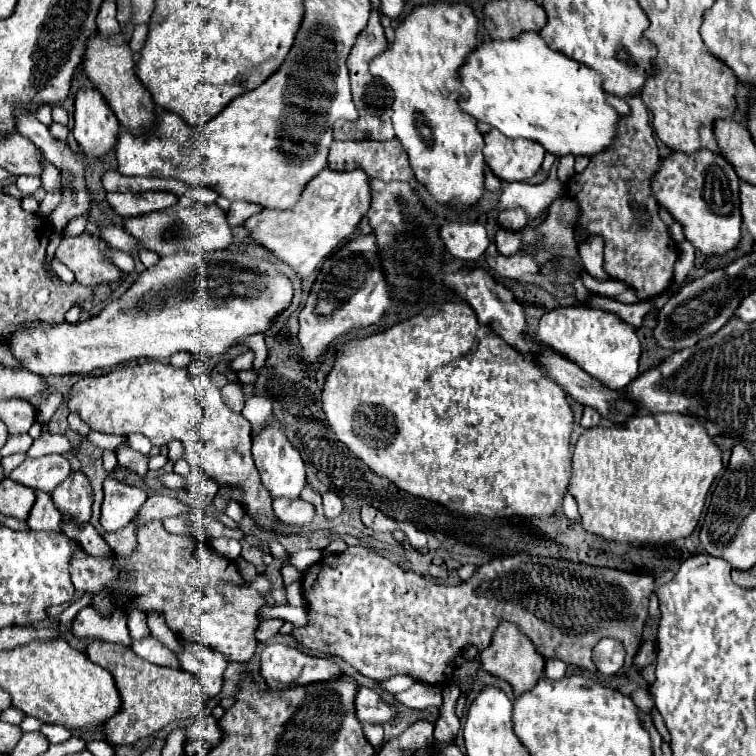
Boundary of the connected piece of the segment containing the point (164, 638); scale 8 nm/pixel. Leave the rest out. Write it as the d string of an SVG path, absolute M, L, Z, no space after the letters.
M148 613L148 627L150 627L150 633L160 639L168 649L172 649L174 653L178 653L178 641L174 637L174 633L168 631L168 625L164 621L164 615L158 615L158 613Z

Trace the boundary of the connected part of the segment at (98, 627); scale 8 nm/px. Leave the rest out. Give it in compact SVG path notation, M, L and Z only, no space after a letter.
M86 605L80 609L72 621L72 633L76 637L92 637L92 639L106 639L116 641L130 647L130 633L126 627L126 615L122 609L114 611L112 617L100 617L100 613Z

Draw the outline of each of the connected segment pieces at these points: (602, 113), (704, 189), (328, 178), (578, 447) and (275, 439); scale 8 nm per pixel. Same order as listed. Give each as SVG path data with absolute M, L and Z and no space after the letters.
M520 33L508 41L486 41L468 53L456 79L468 91L460 109L496 127L510 139L532 139L554 155L596 155L614 139L618 113L606 103L602 77L556 53L538 33Z
M700 149L694 155L686 155L680 151L672 151L668 157L660 159L660 169L656 177L652 177L652 193L660 207L668 209L670 215L682 225L686 239L702 253L710 255L724 255L726 251L734 249L740 241L740 199L738 199L738 185L740 179L734 167L726 161L726 157L718 151Z
M326 167L304 187L300 201L292 209L264 209L246 219L242 227L254 245L264 247L268 253L290 265L298 275L308 277L344 237L354 233L368 207L370 185L368 175L362 169L332 171Z
M680 413L632 415L628 421L624 421L624 425L602 423L586 429L578 437L574 445L568 493L572 493L572 497L578 501L580 521L590 533L620 543L670 543L688 537L696 529L702 517L706 495L722 465L722 451L696 417Z
M268 419L268 423L252 435L252 457L256 463L256 469L262 475L264 487L272 493L272 497L288 497L296 499L300 491L306 485L306 471L304 471L304 461L298 449L288 441L288 437L282 431L282 425L278 419Z

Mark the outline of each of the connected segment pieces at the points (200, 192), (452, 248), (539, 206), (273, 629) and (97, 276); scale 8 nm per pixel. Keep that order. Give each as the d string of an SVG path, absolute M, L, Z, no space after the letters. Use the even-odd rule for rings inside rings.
M192 187L192 191L188 191L186 193L188 197L192 197L194 201L198 201L198 203L214 203L216 201L216 197L218 197L218 193L216 191L212 191L212 189L204 189L204 187Z
M450 221L440 227L446 251L466 263L476 261L490 245L484 225L472 221Z
M556 157L550 170L548 179L544 183L532 185L532 183L508 183L502 189L502 195L498 199L498 209L514 209L524 207L530 215L538 215L544 207L548 207L558 195L564 193L564 185L558 181L557 167L560 158Z
M270 619L270 621L262 623L262 625L258 625L258 629L256 629L256 639L262 641L262 643L268 643L268 641L280 631L282 625L284 625L282 619Z
M82 233L76 237L64 237L56 249L56 257L68 265L78 283L100 285L118 281L122 277L122 271L112 265L108 249L110 245L102 237Z

